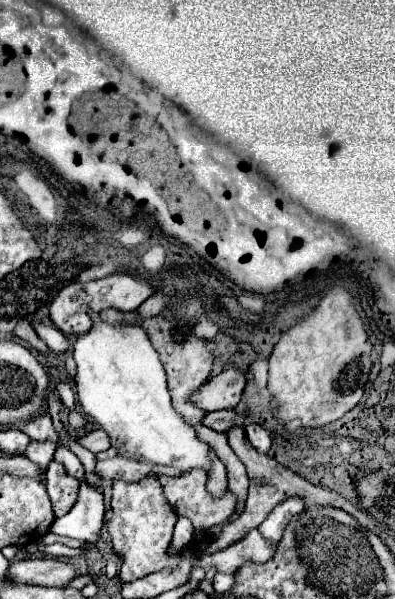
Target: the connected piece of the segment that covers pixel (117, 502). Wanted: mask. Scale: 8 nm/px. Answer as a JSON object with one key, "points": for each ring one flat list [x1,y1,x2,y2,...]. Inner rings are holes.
{"points":[[144,476,138,482,124,482,116,478,112,482,112,518,106,522,112,548,122,556,120,580,134,582,162,568,174,568,182,554,168,556,168,546,174,530,174,512,162,496,162,488,156,476]]}

